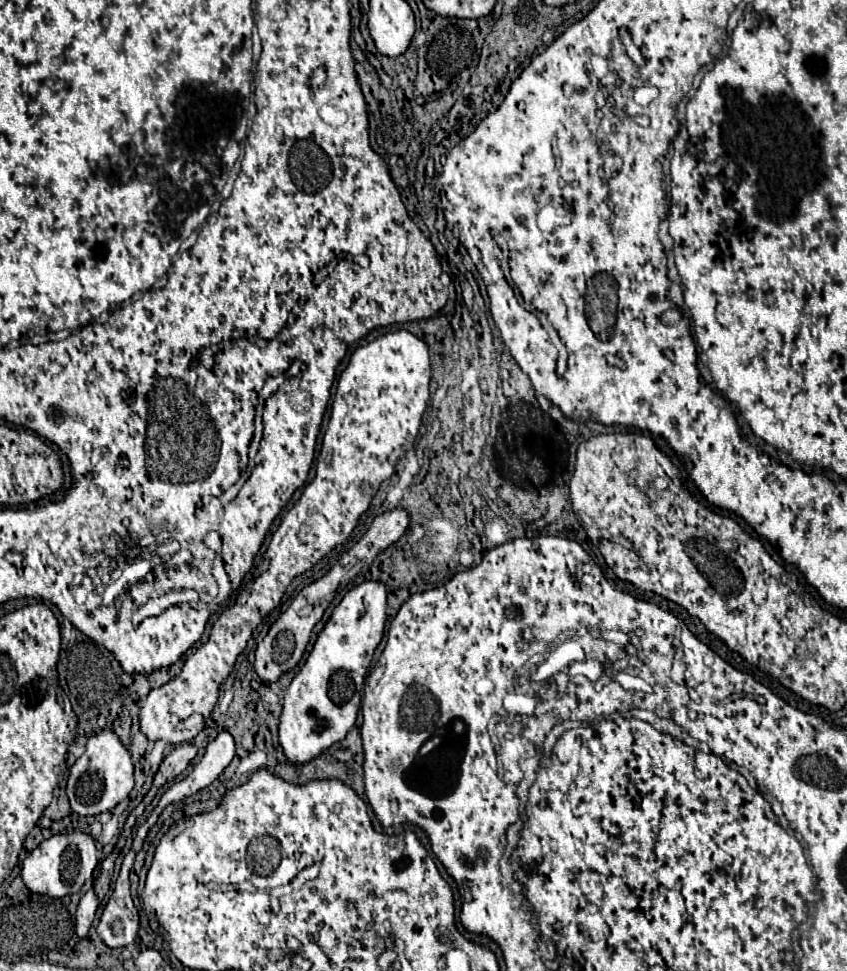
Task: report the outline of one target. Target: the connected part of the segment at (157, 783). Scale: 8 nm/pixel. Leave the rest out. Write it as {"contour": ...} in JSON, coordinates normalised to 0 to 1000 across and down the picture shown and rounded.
{"contour":[[[214,765],[214,767],[209,767],[209,769],[192,782],[188,794],[183,796],[181,808],[178,808],[176,817],[174,817],[171,823],[169,823],[169,829],[174,831],[174,829],[178,827],[178,823],[183,821],[183,817],[185,817],[185,813],[188,813],[190,808],[200,806],[200,804],[207,802],[211,796],[216,796],[230,778],[233,778],[233,769],[230,769],[230,767],[226,767],[226,765]]]}

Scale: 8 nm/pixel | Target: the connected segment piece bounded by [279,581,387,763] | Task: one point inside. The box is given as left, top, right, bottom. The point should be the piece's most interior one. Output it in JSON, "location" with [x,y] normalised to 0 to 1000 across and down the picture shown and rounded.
{"location":[378,727]}

